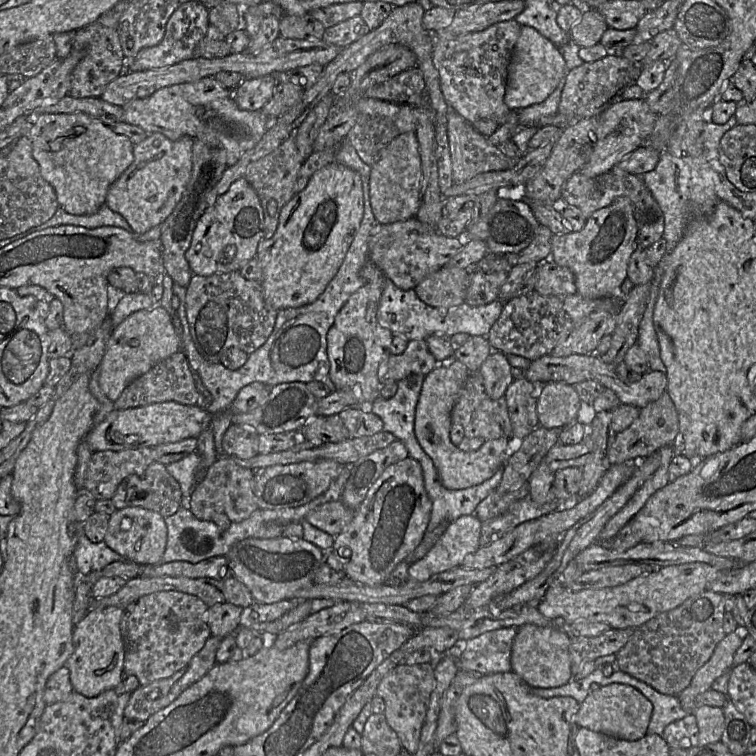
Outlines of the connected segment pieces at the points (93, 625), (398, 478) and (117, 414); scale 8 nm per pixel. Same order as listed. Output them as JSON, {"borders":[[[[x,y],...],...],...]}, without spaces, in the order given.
{"borders":[[[[107,607],[89,610],[84,618],[74,625],[72,642],[74,652],[65,663],[75,692],[87,698],[114,689],[124,671],[124,642],[120,632],[123,609]]],[[[408,456],[387,467],[369,489],[365,499],[355,511],[350,524],[334,538],[331,554],[336,558],[341,548],[352,551],[349,562],[344,566],[346,577],[369,586],[384,584],[391,576],[394,568],[406,560],[422,541],[430,521],[432,502],[425,490],[423,472],[420,463]]],[[[173,401],[154,403],[142,407],[114,409],[85,437],[93,452],[123,451],[176,443],[197,436],[211,426],[212,415],[198,405],[183,405]]]]}

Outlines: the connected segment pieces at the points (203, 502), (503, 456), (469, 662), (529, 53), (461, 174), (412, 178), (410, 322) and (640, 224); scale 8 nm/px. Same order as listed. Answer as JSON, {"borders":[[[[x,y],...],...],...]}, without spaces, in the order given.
{"borders":[[[[218,456],[217,460],[206,470],[203,478],[196,483],[190,495],[188,509],[199,520],[212,521],[218,513],[224,513],[232,523],[247,519],[259,509],[255,496],[254,471],[239,466],[232,457]]],[[[460,361],[439,363],[425,376],[415,412],[415,436],[425,453],[432,459],[441,484],[451,490],[469,488],[488,480],[500,467],[504,467],[512,450],[512,440],[505,437],[486,440],[475,451],[462,451],[451,442],[451,411],[470,374],[471,371]]],[[[504,627],[484,632],[468,640],[459,640],[459,645],[465,645],[458,660],[458,669],[472,670],[482,675],[512,671],[511,652],[518,627]]],[[[521,26],[520,35],[515,44],[508,66],[504,103],[511,110],[520,110],[534,104],[542,103],[558,86],[564,76],[565,67],[565,60],[560,48],[544,37],[535,28],[531,26]]],[[[451,107],[446,114],[446,119],[454,184],[464,183],[480,173],[513,168],[519,162],[520,159],[511,159],[503,154],[497,146],[490,144],[488,137],[478,133]]],[[[415,132],[400,134],[381,150],[377,161],[371,166],[369,197],[371,209],[377,222],[381,225],[386,225],[415,217],[421,203],[421,180],[421,158],[419,154],[419,143]]],[[[387,278],[384,282],[377,319],[394,335],[401,335],[408,341],[426,340],[431,335],[451,337],[458,333],[487,337],[492,326],[500,317],[505,302],[507,301],[495,300],[478,307],[463,303],[447,309],[434,308],[420,300],[414,289],[402,290]]],[[[616,165],[610,171],[596,178],[586,177],[579,171],[572,174],[562,187],[559,205],[575,206],[588,218],[595,211],[608,206],[618,197],[627,197],[632,202],[634,218],[637,224],[637,245],[640,248],[646,249],[663,238],[663,212],[645,185],[642,176],[622,171],[616,168]]]]}

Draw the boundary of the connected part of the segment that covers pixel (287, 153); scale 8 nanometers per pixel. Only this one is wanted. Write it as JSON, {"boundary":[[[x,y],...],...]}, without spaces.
{"boundary":[[[290,135],[274,151],[251,163],[245,173],[245,178],[257,193],[264,215],[264,238],[270,238],[275,233],[282,207],[295,195],[294,186],[297,175],[305,158],[299,153],[295,136]]]}

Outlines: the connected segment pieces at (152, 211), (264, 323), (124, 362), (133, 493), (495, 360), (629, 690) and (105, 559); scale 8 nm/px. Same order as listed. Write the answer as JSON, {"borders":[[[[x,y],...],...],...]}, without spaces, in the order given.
{"borders":[[[[160,133],[148,134],[146,139],[133,146],[132,164],[114,181],[107,192],[105,204],[120,214],[136,234],[144,234],[162,224],[180,201],[192,173],[193,139],[183,136],[176,141]]],[[[239,271],[216,273],[210,276],[193,274],[187,287],[185,304],[194,345],[198,353],[211,363],[220,363],[222,355],[229,348],[239,348],[249,355],[257,350],[271,335],[278,315],[278,310],[266,304],[260,281],[247,280]]],[[[155,304],[149,309],[138,310],[112,331],[99,365],[100,388],[111,401],[115,402],[132,380],[179,351],[181,351],[181,338],[175,331],[169,313],[160,304]]],[[[153,462],[141,474],[124,479],[111,501],[117,510],[141,507],[167,518],[181,508],[182,492],[166,467]]],[[[492,351],[478,371],[483,377],[487,395],[493,400],[502,398],[516,377],[506,354],[501,351]]],[[[613,683],[587,696],[576,715],[576,724],[618,739],[637,741],[647,735],[652,713],[652,702],[638,689],[627,684]]],[[[84,534],[79,537],[73,553],[77,578],[99,571],[113,562],[124,560],[103,541],[94,544]]]]}

